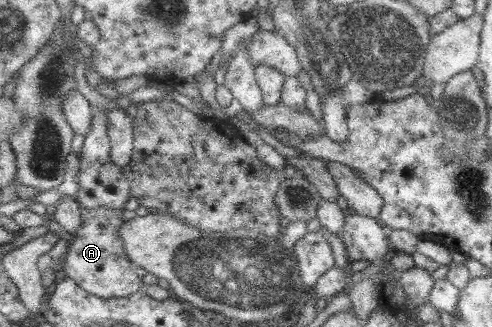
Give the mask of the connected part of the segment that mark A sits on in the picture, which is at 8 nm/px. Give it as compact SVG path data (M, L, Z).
M101 206L96 210L85 210L81 228L69 241L68 251L62 261L62 275L71 277L81 288L99 298L125 298L142 291L145 286L142 278L134 272L135 265L126 255L120 236L120 227L126 222L122 216L123 208L112 210Z

